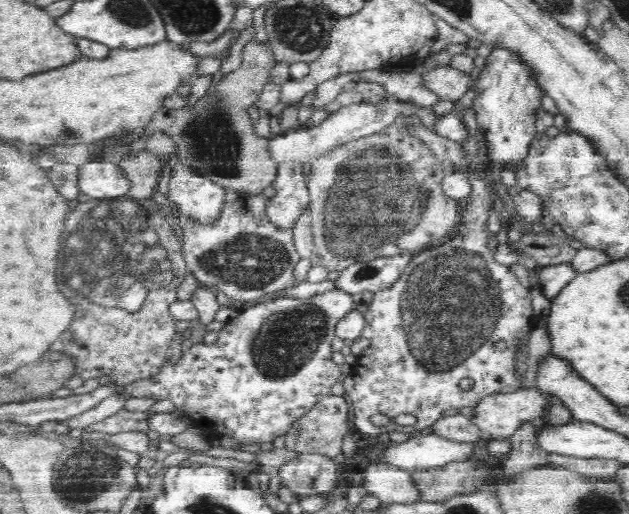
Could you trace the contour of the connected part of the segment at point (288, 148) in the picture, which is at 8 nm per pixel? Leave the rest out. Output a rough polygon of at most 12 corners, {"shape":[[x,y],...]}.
{"shape":[[389,100],[352,104],[316,127],[293,128],[266,143],[277,165],[322,159],[415,111],[435,133],[439,116]]}

